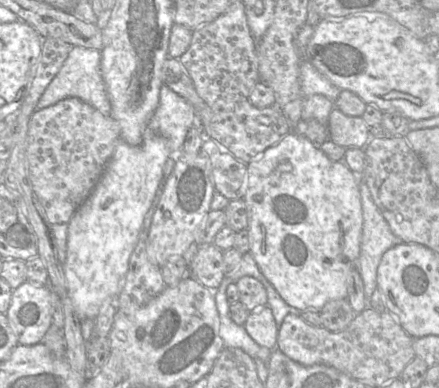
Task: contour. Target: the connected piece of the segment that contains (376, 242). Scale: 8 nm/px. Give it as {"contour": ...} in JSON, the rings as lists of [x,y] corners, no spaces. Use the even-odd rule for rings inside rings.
{"contour":[[[362,174],[359,189],[363,226],[358,271],[364,284],[366,307],[370,307],[372,294],[377,288],[377,270],[382,256],[390,248],[404,242],[392,233],[387,221],[375,205]]]}

